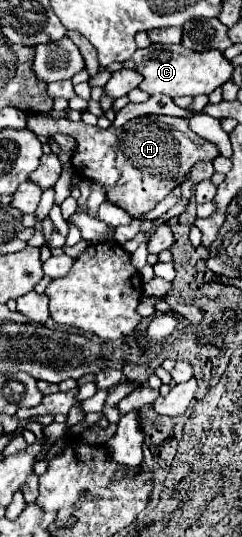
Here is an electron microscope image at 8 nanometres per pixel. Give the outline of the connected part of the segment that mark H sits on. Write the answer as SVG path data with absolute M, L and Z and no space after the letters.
M31 115L29 129L39 137L53 137L55 133L75 137L77 153L71 159L73 167L81 173L81 177L103 185L107 191L107 201L125 209L131 217L149 213L185 181L187 173L197 161L209 161L219 155L217 145L191 131L185 117L143 115L127 121L121 129L99 129L89 127L83 121L71 123L67 119Z

